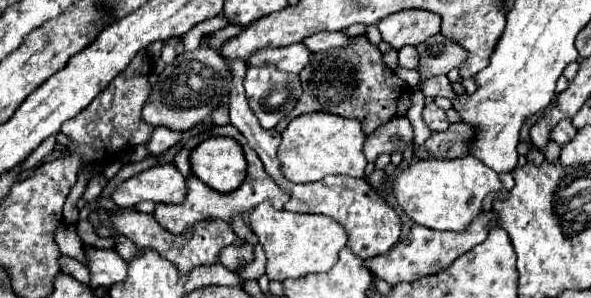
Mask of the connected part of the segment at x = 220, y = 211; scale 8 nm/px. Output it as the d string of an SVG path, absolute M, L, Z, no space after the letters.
M223 125L223 127L213 127L207 135L227 135L227 137L233 137L235 141L239 141L239 145L243 147L245 151L245 159L247 159L247 179L243 181L243 185L231 193L219 193L219 191L213 191L209 189L205 183L201 183L197 177L189 177L187 179L187 185L189 185L189 193L187 193L187 199L181 203L181 205L155 205L155 213L153 217L157 219L157 223L161 223L161 227L165 227L169 233L173 235L179 235L179 233L185 233L187 229L191 229L195 223L201 223L201 221L209 221L209 219L221 219L225 223L231 223L231 219L235 215L245 215L249 213L251 209L255 209L261 201L271 201L275 209L283 209L283 205L289 201L289 195L283 193L277 183L265 173L263 169L263 163L261 159L257 157L257 153L253 153L253 149L249 149L245 137L233 129L233 125Z

